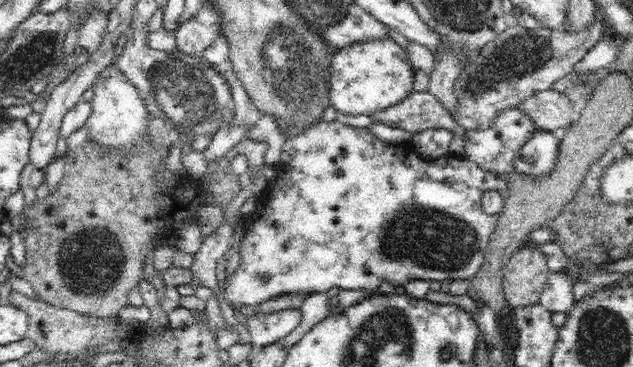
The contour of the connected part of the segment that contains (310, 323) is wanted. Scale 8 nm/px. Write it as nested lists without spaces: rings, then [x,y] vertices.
[[[328,291],[312,293],[299,309],[301,314],[299,326],[281,339],[284,348],[291,349],[314,326],[328,318],[328,315],[331,314],[330,294],[328,294]]]

